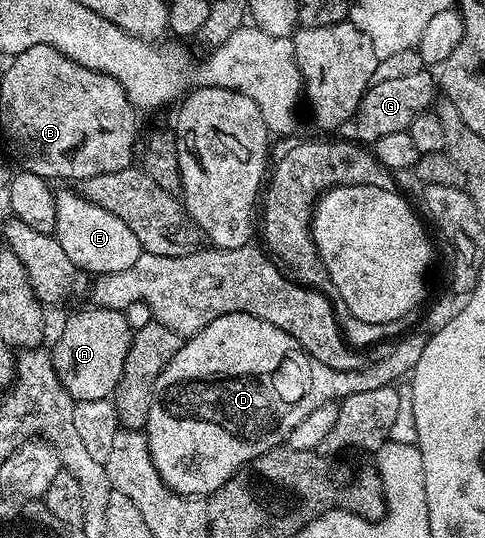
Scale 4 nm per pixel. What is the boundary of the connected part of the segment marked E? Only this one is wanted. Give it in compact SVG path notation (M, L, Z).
M58 189L54 202L55 237L78 271L90 270L93 276L114 274L131 268L139 260L143 252L139 240L119 216L88 202L79 192Z

